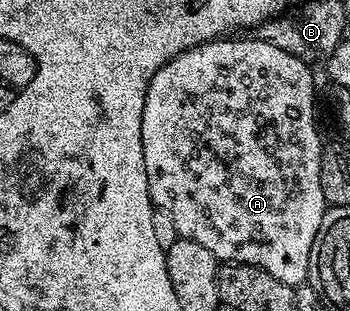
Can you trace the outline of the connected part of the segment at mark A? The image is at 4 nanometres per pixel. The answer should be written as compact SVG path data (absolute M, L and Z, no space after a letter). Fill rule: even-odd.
M221 36L215 42L204 42L201 46L174 56L162 64L158 72L154 72L146 92L146 104L142 108L142 156L146 164L148 191L153 207L166 211L170 220L174 220L177 235L198 240L202 248L210 248L217 263L241 262L257 266L270 272L274 280L282 280L282 284L295 288L308 282L310 252L314 248L314 236L318 236L318 228L326 209L320 175L322 137L320 138L320 130L316 127L316 82L312 79L313 67L298 60L298 56L290 56L290 52L282 52L282 48L273 42L255 36L240 37L244 36Z

